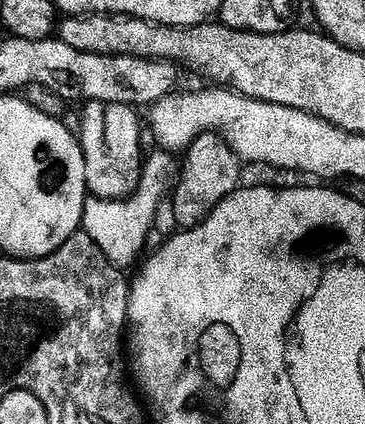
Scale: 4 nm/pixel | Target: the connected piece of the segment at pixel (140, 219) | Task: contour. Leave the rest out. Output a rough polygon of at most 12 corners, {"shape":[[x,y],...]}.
{"shape":[[170,156],[145,157],[125,200],[87,199],[82,228],[116,267],[137,265],[171,187]]}

